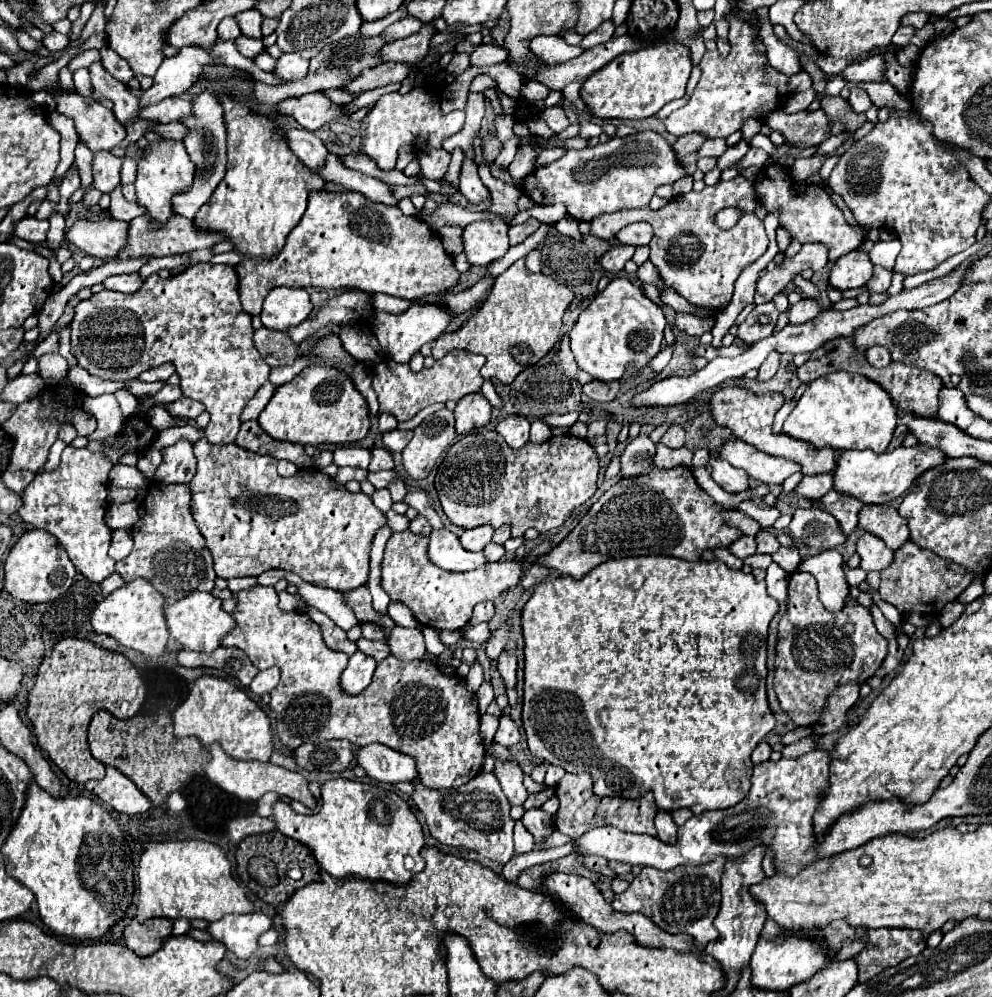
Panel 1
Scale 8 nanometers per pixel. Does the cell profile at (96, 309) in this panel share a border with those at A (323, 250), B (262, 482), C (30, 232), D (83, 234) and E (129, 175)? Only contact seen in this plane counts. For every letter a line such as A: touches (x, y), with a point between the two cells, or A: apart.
A: touches (238, 294)
B: touches (214, 443)
C: apart
D: apart
E: apart

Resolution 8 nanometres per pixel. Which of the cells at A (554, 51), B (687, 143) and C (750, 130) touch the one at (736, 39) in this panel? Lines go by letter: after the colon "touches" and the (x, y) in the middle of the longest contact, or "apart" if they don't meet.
A: apart
B: touches (694, 131)
C: touches (749, 118)

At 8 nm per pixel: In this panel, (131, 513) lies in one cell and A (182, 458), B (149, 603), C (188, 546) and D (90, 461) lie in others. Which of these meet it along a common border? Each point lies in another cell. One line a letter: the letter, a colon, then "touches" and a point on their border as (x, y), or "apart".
A: apart
B: apart
C: touches (138, 516)
D: touches (105, 520)

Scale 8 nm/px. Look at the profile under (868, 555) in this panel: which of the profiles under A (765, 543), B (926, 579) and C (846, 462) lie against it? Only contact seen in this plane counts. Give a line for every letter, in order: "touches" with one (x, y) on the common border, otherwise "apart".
A: apart
B: touches (889, 564)
C: apart

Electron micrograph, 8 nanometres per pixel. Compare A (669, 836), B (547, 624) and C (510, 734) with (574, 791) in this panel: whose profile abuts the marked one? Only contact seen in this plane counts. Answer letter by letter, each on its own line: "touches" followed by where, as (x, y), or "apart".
A: touches (654, 823)
B: touches (613, 796)
C: apart

